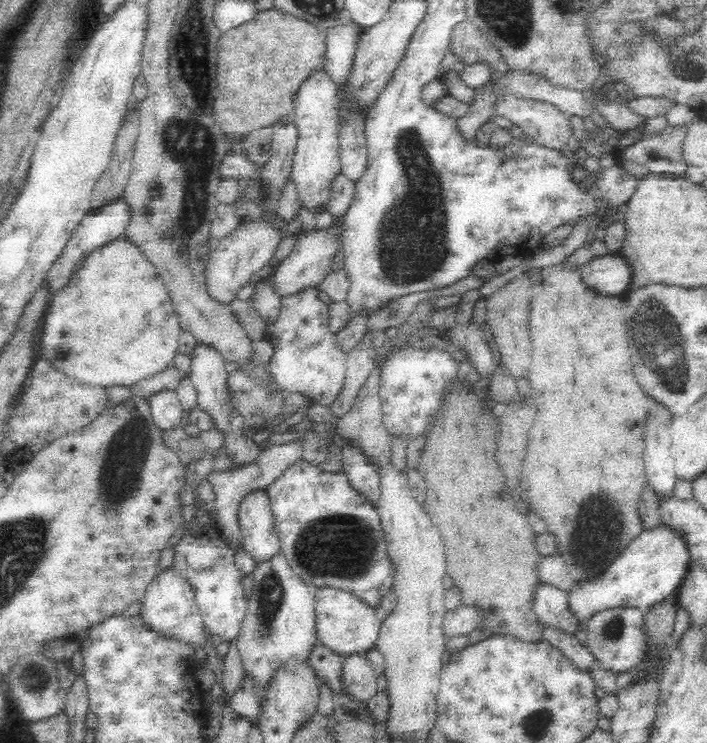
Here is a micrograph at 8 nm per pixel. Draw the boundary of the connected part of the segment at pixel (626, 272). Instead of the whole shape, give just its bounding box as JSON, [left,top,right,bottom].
[579,254,631,296]

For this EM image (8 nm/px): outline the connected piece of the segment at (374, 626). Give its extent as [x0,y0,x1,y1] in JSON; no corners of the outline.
[315,587,382,657]

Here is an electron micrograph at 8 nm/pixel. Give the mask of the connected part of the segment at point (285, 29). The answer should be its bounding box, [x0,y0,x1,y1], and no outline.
[211,9,327,148]

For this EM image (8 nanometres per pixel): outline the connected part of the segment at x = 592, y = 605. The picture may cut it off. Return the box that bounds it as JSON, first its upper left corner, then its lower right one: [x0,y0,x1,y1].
[570,522,691,621]

